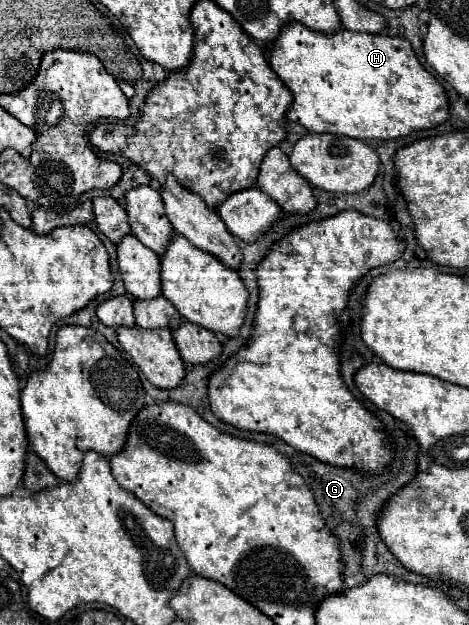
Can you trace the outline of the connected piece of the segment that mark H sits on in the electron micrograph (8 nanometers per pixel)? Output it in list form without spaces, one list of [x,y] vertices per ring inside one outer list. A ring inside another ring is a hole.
[[[294,21],[294,23],[288,23],[286,27],[280,29],[280,35],[270,43],[270,67],[272,71],[284,81],[284,85],[292,91],[292,105],[286,113],[288,121],[296,121],[300,123],[302,127],[306,127],[310,133],[338,133],[338,135],[348,135],[348,137],[354,137],[354,139],[396,139],[396,137],[402,137],[402,135],[408,135],[412,133],[414,129],[430,129],[434,125],[440,125],[448,119],[448,99],[444,95],[444,89],[440,87],[440,83],[418,63],[410,43],[402,37],[390,37],[390,35],[382,35],[382,33],[356,33],[356,31],[346,31],[346,29],[340,29],[336,33],[318,33],[318,31],[312,31],[308,27],[304,27],[302,23]]]

